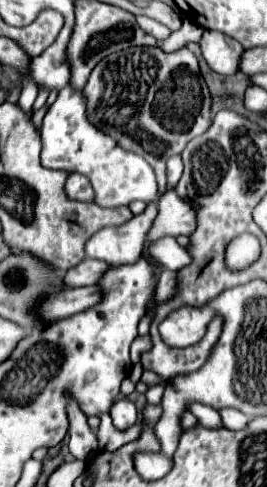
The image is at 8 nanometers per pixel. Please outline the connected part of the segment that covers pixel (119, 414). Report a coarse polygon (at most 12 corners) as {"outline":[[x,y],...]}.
{"outline":[[129,400],[111,406],[117,430],[127,430],[137,422],[137,408]]}

